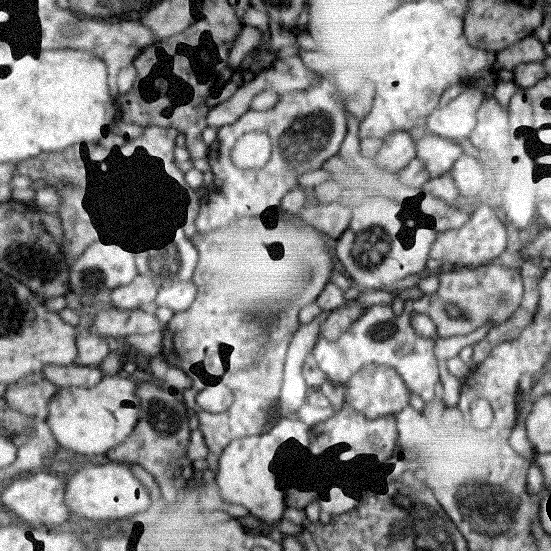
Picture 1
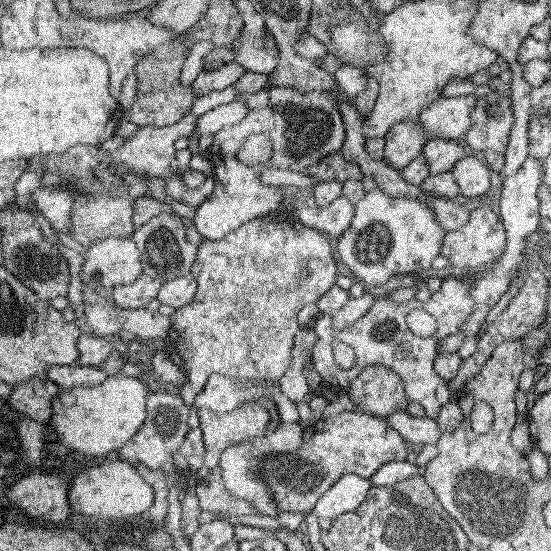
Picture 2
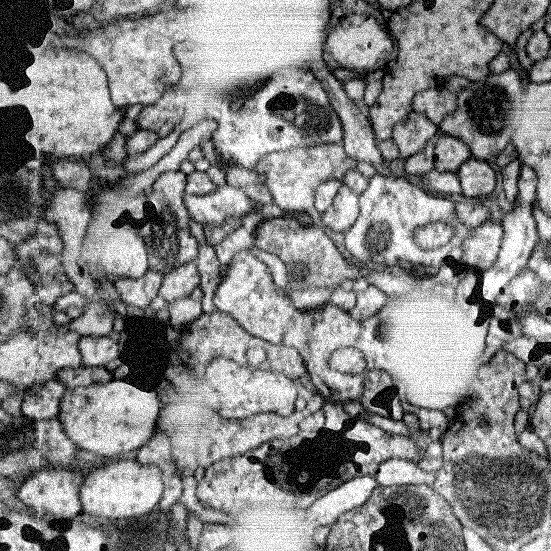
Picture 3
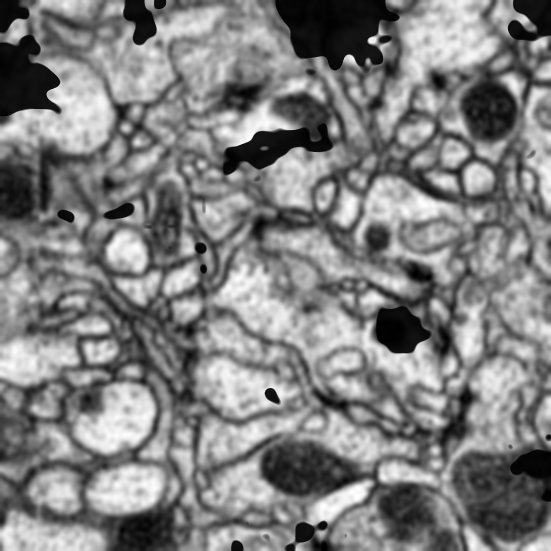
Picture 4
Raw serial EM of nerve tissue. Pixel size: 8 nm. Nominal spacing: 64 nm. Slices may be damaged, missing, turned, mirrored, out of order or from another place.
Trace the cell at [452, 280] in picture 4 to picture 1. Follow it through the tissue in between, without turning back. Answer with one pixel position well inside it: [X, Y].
[386, 242]

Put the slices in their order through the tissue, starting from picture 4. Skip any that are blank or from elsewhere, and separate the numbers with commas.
4, 3, 2, 1

